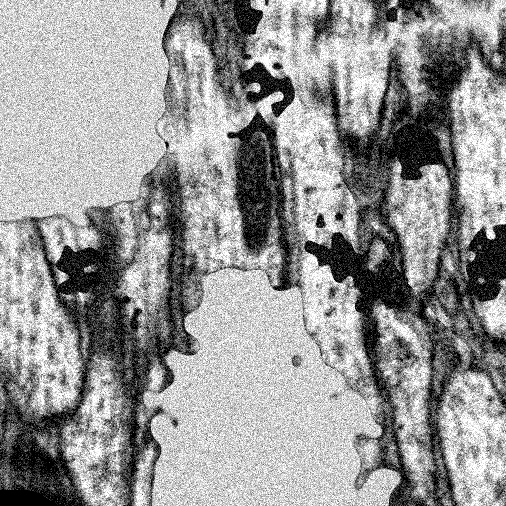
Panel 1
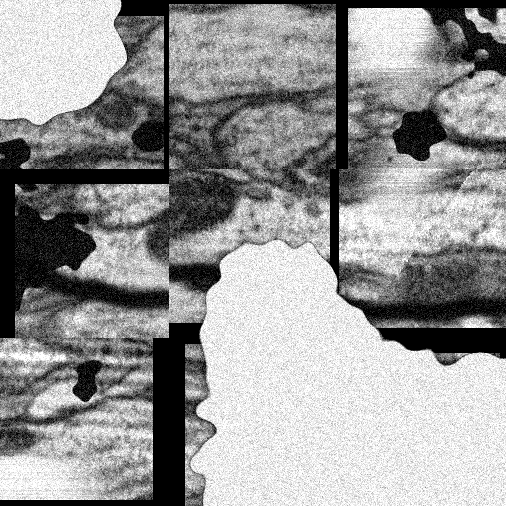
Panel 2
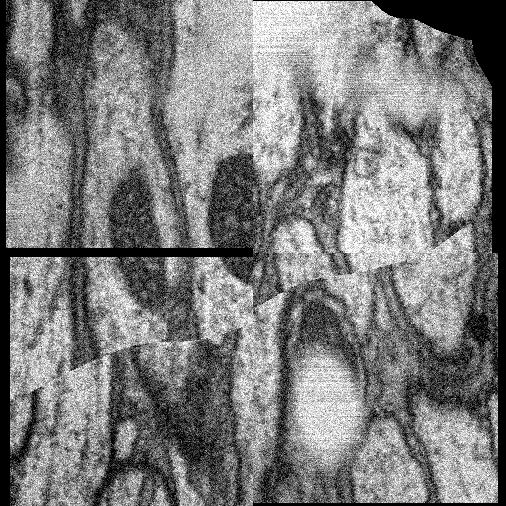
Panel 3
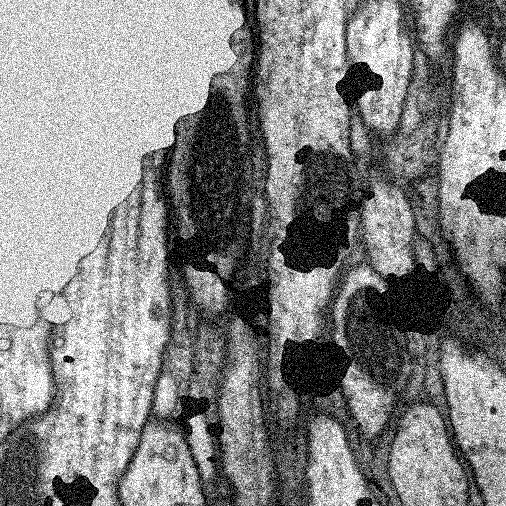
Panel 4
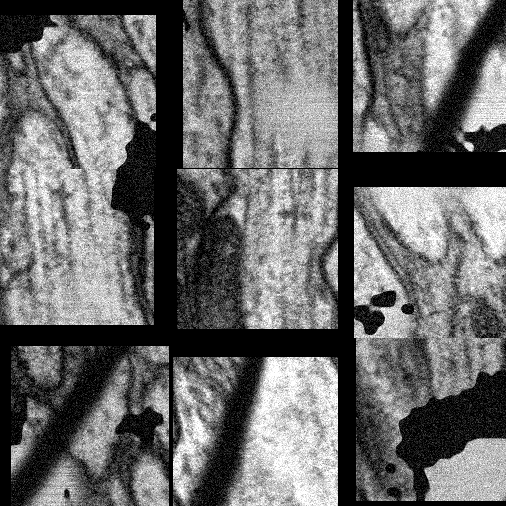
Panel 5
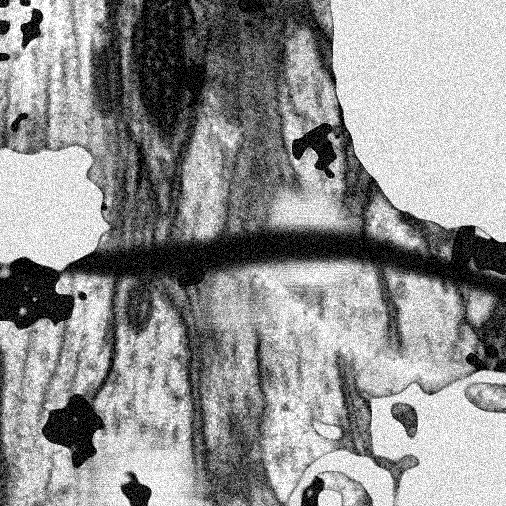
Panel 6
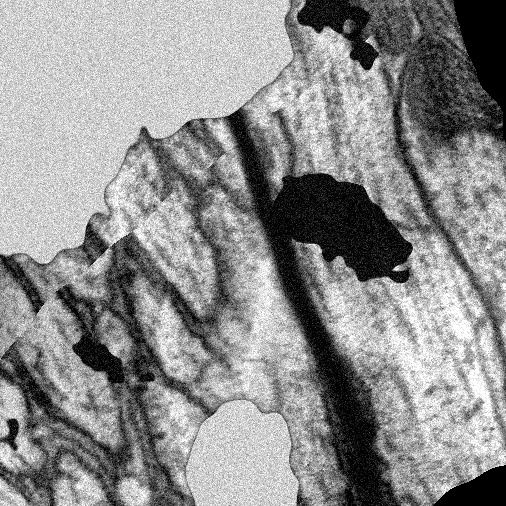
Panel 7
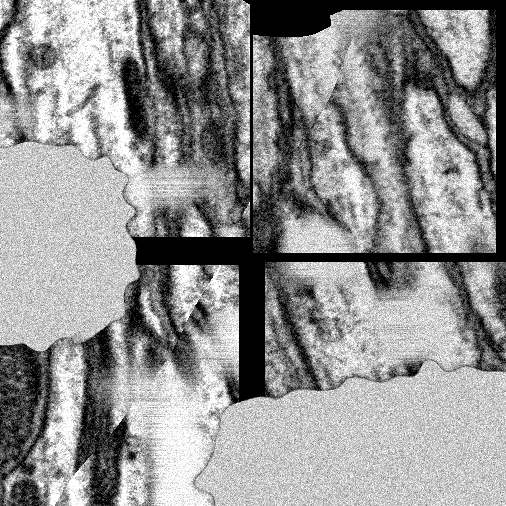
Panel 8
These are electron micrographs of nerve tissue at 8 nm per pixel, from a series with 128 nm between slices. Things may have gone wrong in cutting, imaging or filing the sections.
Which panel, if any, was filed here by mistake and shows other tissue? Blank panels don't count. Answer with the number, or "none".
none

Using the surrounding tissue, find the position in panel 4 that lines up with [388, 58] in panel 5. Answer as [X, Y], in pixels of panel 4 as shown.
[197, 284]

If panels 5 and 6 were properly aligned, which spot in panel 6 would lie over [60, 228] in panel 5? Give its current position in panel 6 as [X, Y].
[47, 66]

